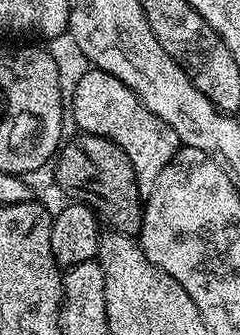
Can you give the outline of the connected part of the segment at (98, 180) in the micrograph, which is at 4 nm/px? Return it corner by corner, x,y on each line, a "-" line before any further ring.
81,133
64,142
59,161
60,157
61,166
57,165
55,169
56,184
77,193
73,195
90,205
112,232
136,238
141,232
143,194
135,179
135,167
131,167
131,159
127,159
125,152
105,137

